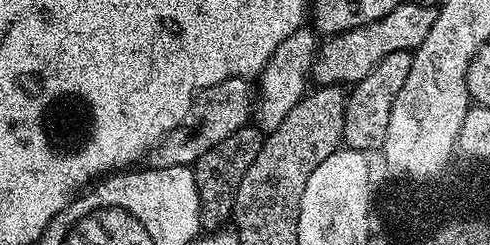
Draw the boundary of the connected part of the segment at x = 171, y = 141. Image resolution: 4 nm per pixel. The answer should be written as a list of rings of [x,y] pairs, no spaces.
[[[225,79],[208,89],[198,92],[194,104],[188,109],[184,121],[166,134],[162,142],[154,146],[148,156],[152,167],[190,167],[212,145],[220,145],[224,137],[232,137],[236,129],[247,126],[252,119],[252,108],[256,102],[252,87],[245,79]]]

